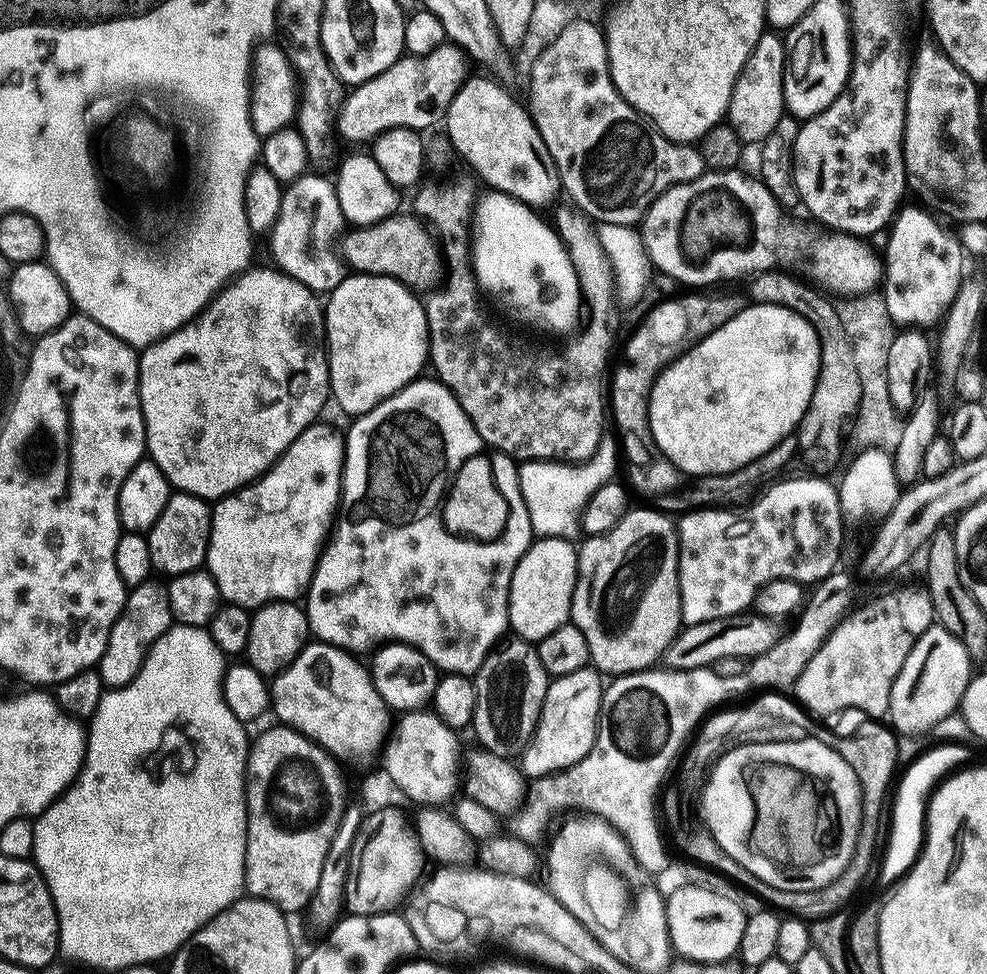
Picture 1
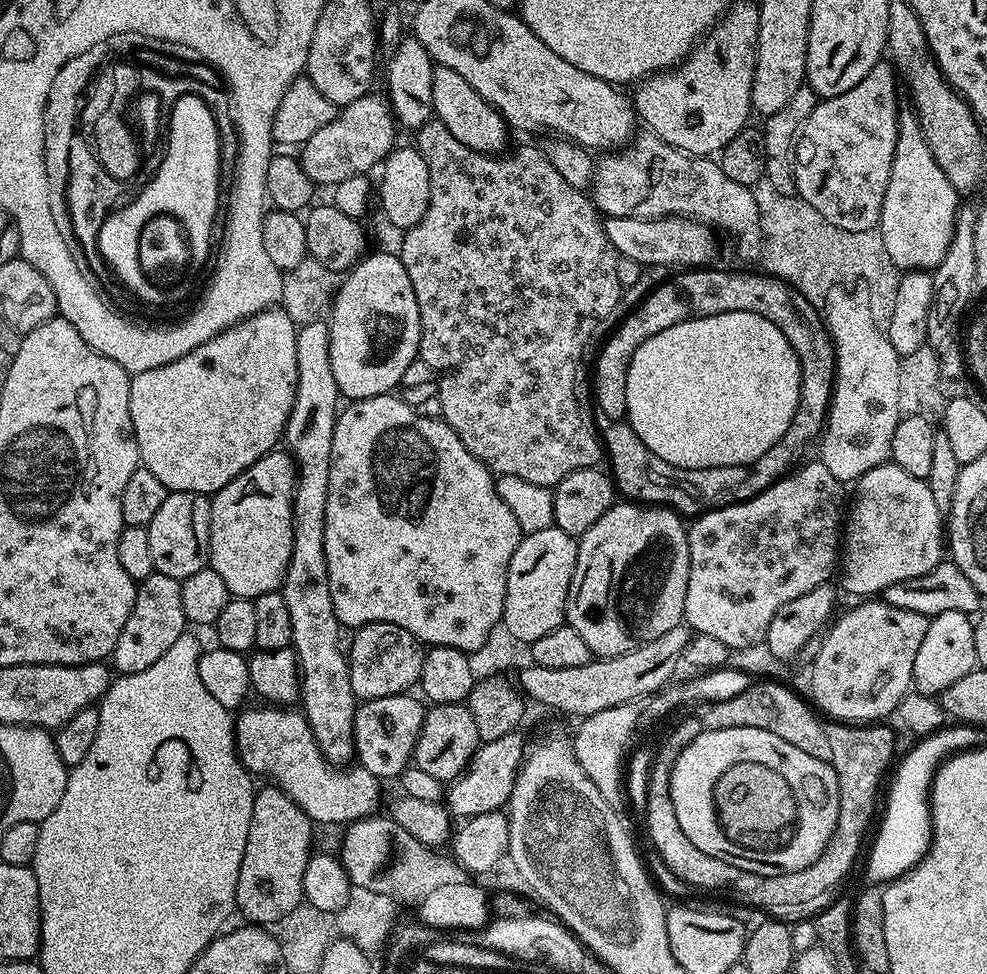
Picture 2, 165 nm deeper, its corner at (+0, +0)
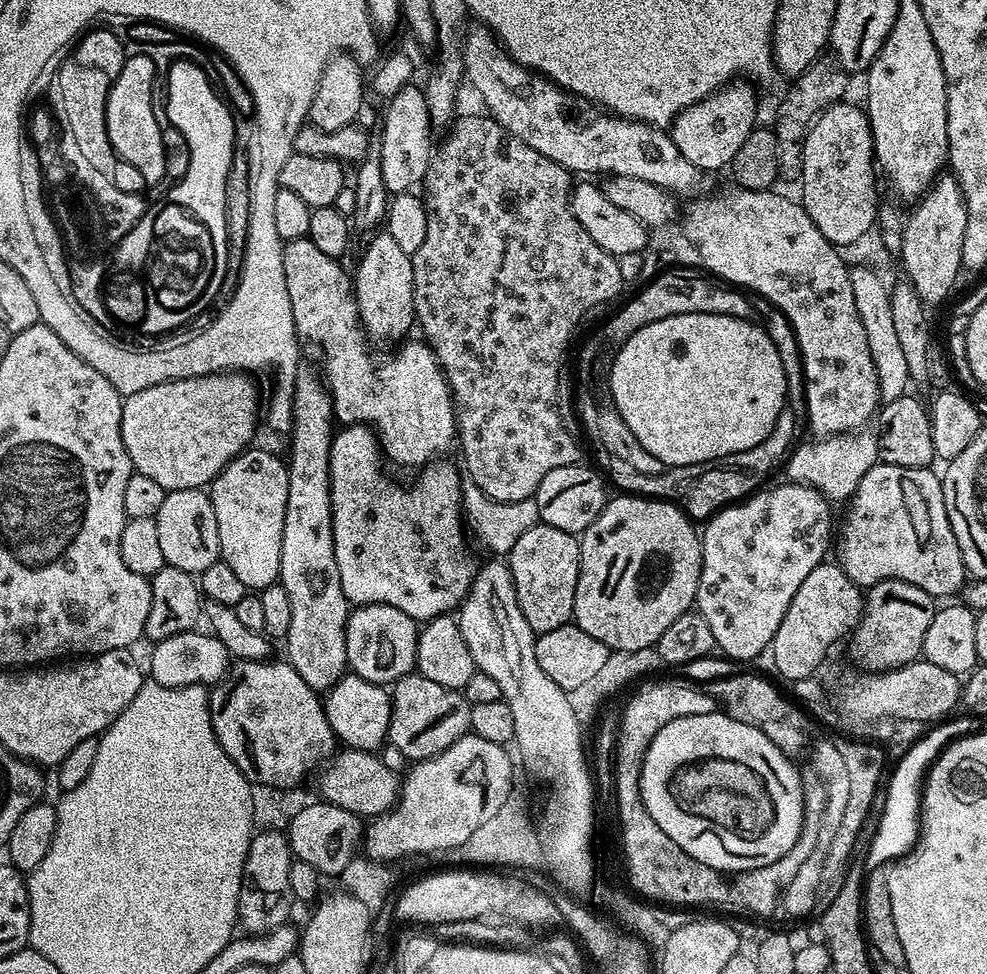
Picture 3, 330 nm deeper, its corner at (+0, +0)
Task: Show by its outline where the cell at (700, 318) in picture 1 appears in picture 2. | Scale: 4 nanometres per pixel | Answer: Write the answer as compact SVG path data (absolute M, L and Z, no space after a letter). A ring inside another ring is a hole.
M696 266L691 270L684 270L678 279L679 287L682 289L693 313L702 316L713 316L714 314L726 314L727 312L749 312L758 314L770 322L780 325L782 334L794 346L794 354L802 350L802 340L798 340L798 322L794 320L794 314L790 312L792 299L796 289L787 281L780 280L776 276L768 275L763 270L756 272L723 272L717 266Z

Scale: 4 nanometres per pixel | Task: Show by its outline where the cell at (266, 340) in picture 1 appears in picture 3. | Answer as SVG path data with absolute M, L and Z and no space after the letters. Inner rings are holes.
M215 372L209 376L195 376L194 378L186 378L185 380L171 380L170 382L162 382L158 386L149 386L146 390L138 390L138 394L130 394L123 397L124 405L122 406L122 442L126 446L126 454L130 458L133 469L135 471L146 474L146 478L154 478L154 482L158 482L158 486L162 486L169 492L174 490L186 490L187 488L204 488L211 485L221 470L232 461L235 456L239 456L253 443L252 435L256 432L256 411L261 411L262 396L260 400L260 392L256 389L256 384L251 375L243 372Z

